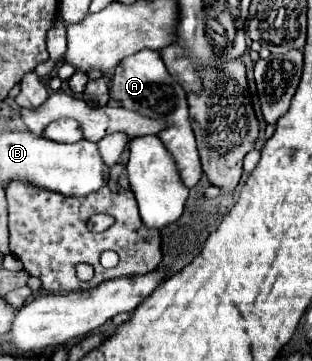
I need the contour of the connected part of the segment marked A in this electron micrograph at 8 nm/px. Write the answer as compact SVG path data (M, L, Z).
M139 50L135 54L127 56L113 72L109 94L111 94L111 100L119 102L119 106L123 106L123 108L135 110L147 118L165 122L165 128L157 136L161 138L161 142L169 150L169 154L173 156L183 184L187 188L193 188L201 178L201 162L199 162L199 154L195 148L195 134L193 134L193 128L189 122L189 114L185 116L185 110L187 110L185 92L169 76L169 72L161 60L161 54L155 50Z

